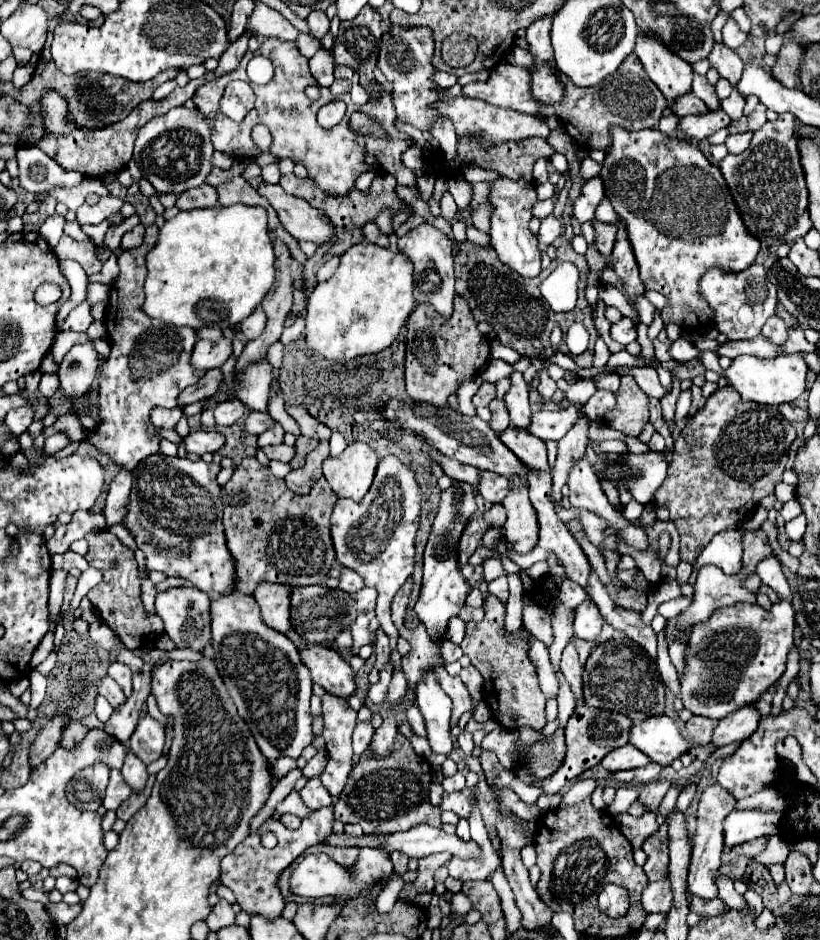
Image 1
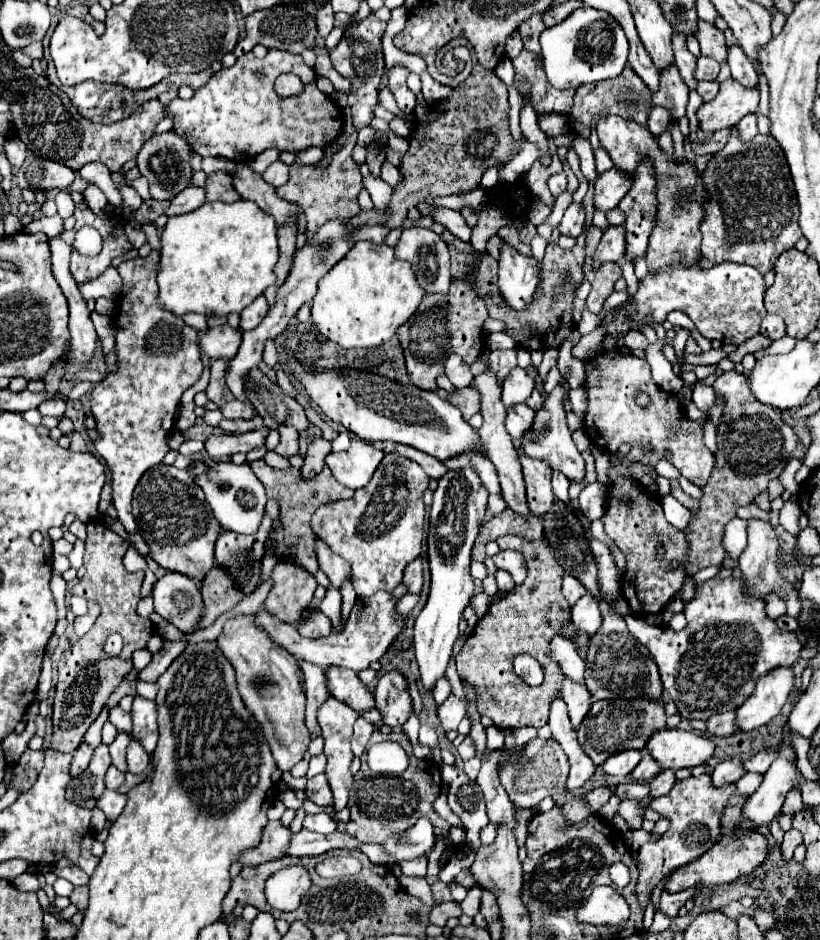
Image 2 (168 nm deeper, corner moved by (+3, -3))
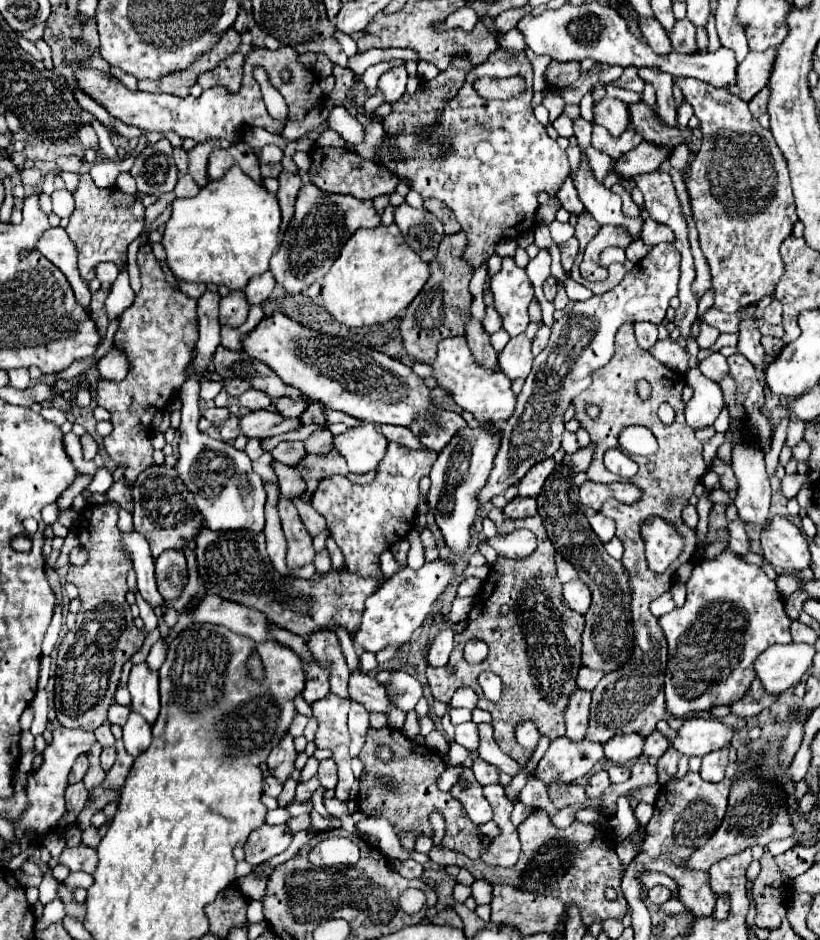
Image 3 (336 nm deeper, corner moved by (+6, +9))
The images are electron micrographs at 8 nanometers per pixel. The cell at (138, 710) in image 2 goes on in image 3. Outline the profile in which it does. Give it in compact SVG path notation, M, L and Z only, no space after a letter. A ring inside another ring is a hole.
M145 662L133 666L129 674L127 688L131 692L131 710L141 714L147 722L155 722L159 714L159 676L157 672L149 672Z

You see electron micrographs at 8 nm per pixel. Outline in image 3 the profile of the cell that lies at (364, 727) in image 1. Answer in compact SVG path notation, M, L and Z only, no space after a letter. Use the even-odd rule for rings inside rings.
M351 702L351 710L349 710L349 732L351 732L351 756L355 758L363 744L365 744L365 734L369 728L369 712L365 710L365 706Z

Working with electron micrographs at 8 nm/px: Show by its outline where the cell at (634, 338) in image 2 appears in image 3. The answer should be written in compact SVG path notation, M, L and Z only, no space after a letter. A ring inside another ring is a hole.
M649 322L635 324L635 338L637 338L637 344L643 350L651 348L657 342L657 326L655 324L649 324Z

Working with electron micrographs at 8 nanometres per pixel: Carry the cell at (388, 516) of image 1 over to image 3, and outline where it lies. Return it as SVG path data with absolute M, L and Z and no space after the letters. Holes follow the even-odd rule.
M389 442L385 458L379 462L377 476L369 484L351 484L345 476L331 476L323 480L313 494L311 506L327 520L327 528L331 538L337 542L345 556L345 566L351 574L361 574L361 578L381 578L381 554L391 550L401 538L405 538L411 528L415 526L415 512L417 512L417 498L419 498L419 478L431 472L431 466L437 458L433 450L409 450L401 444Z

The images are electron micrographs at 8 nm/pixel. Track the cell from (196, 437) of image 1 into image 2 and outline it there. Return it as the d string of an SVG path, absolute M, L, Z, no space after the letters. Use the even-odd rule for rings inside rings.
M260 428L260 430L252 430L246 434L218 434L218 436L210 436L206 440L206 452L210 454L210 458L214 460L222 460L224 456L230 458L236 452L250 452L254 448L264 446L266 436L268 436L268 428Z

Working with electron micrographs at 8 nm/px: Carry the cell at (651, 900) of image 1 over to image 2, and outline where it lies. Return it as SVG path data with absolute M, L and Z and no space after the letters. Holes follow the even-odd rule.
M742 832L742 834L734 834L734 836L722 836L704 856L700 856L698 860L676 870L676 874L672 874L672 878L668 878L664 888L670 892L680 892L680 890L686 890L692 886L702 886L702 884L704 886L728 884L728 882L736 880L738 876L750 874L754 868L764 864L768 854L770 854L768 838L760 832Z

